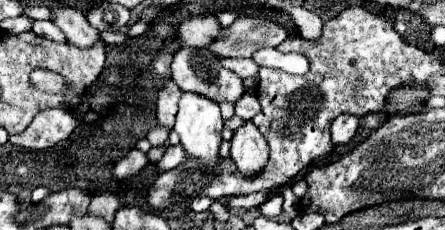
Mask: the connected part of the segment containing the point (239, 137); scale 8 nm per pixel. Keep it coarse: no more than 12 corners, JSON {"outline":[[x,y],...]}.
{"outline":[[252,120],[234,130],[230,156],[254,176],[268,160],[268,144]]}

